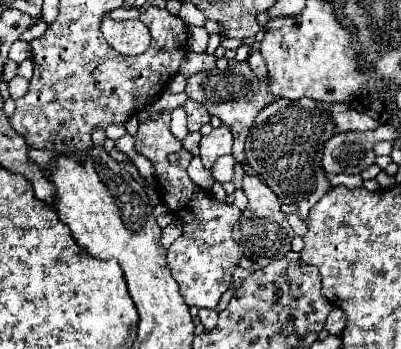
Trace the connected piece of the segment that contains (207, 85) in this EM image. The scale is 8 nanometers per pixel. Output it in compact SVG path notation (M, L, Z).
M231 62L225 70L213 68L207 72L197 72L187 78L185 94L195 102L201 102L211 116L219 116L225 126L231 128L233 134L232 154L243 164L245 174L253 174L253 168L245 162L245 140L249 136L249 128L261 108L271 104L275 96L267 88L267 80L259 82L247 62Z

